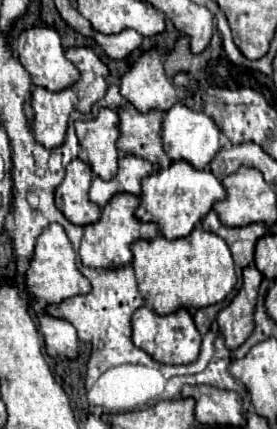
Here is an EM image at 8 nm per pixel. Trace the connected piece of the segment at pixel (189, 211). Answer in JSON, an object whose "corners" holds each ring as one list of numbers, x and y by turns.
{"corners":[[172,162,168,168,150,174,142,180,140,206,136,218,140,222,154,222,160,234,168,240,188,236,192,228,210,212,214,202,220,202,226,196,222,182,210,170,194,170,188,162]]}

